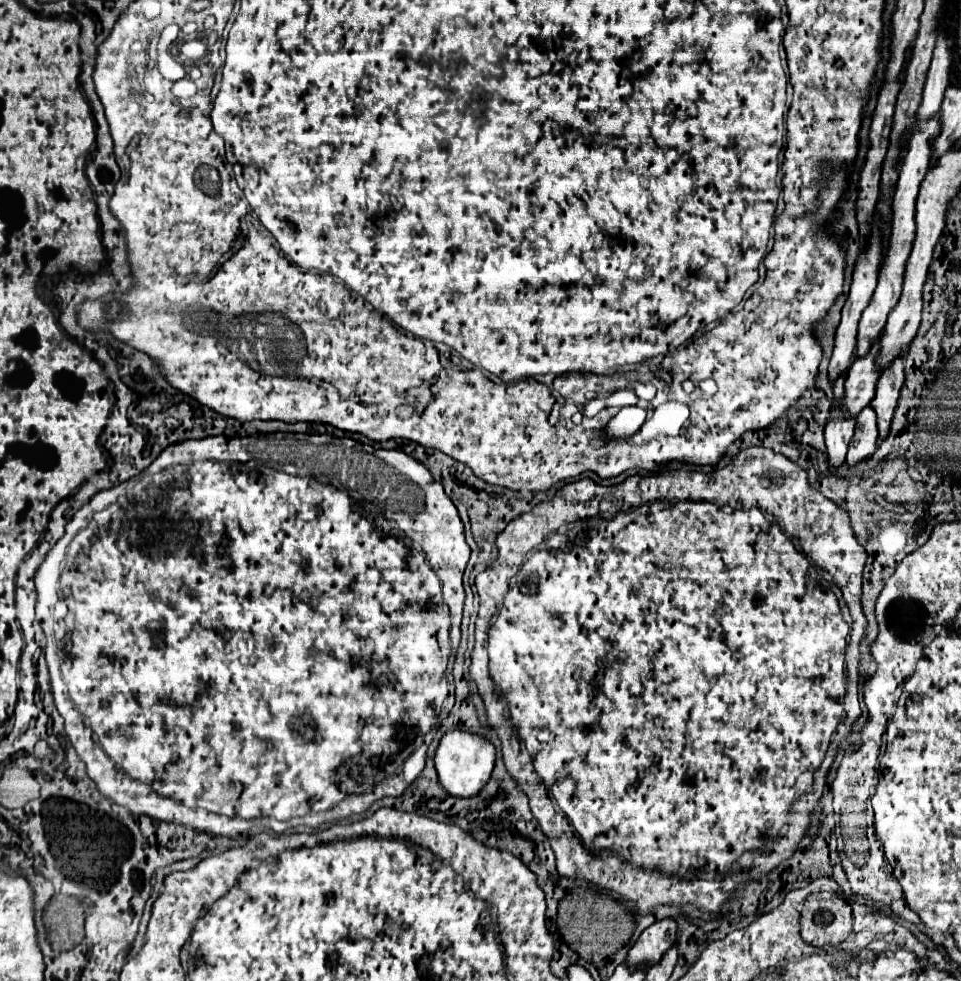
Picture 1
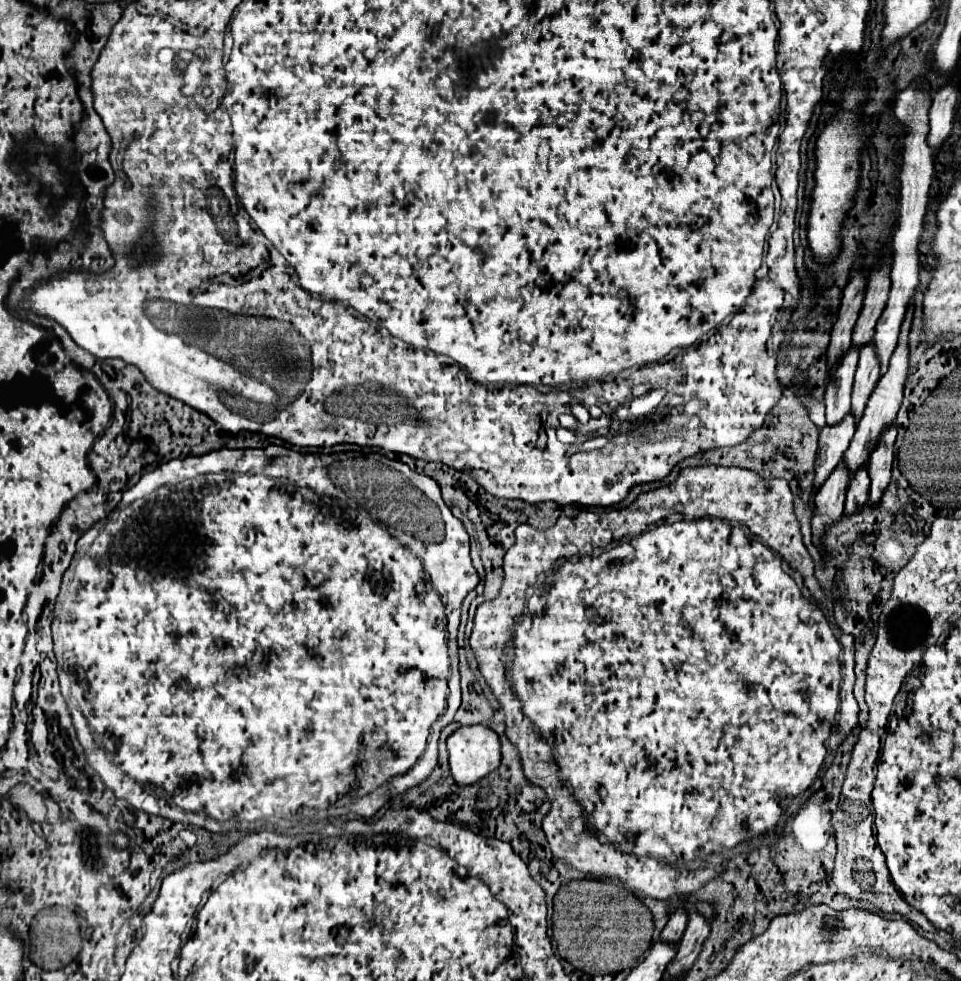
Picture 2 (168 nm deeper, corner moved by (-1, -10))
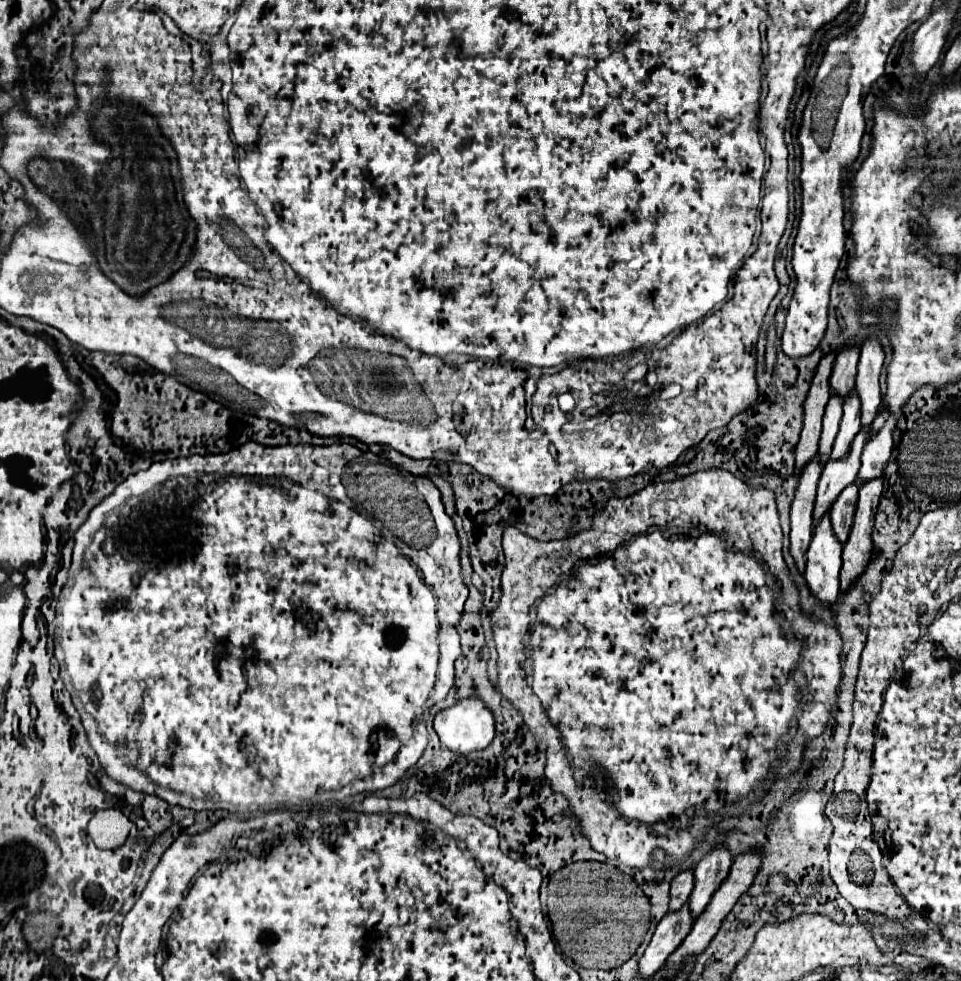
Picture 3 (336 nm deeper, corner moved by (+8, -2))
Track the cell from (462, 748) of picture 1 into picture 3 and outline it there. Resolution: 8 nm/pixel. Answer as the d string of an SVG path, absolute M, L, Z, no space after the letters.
M467 698L435 716L435 732L455 754L471 754L491 744L493 716L479 698Z

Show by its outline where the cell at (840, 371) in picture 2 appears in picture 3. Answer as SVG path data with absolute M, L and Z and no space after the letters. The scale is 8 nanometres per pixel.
M833 392L831 398L829 398L829 402L827 402L827 408L825 408L823 432L821 432L821 440L819 440L819 454L821 454L821 460L823 460L823 462L829 460L831 444L833 444L833 440L835 440L835 432L839 430L841 404L843 404L843 398Z

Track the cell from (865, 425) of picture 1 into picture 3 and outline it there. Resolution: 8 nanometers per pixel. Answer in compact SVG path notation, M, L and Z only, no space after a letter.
M849 484L831 506L831 524L835 528L835 536L839 536L839 540L843 542L851 532L855 504L857 504L857 484Z

